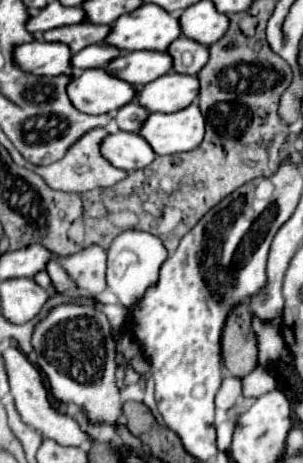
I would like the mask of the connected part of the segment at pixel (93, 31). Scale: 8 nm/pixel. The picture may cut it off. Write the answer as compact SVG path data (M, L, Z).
M84 21L78 25L66 25L66 27L56 27L52 31L46 31L44 39L66 43L68 47L72 47L74 53L78 53L88 45L104 43L104 39L110 35L110 31L112 31L112 27L100 27L96 23Z

